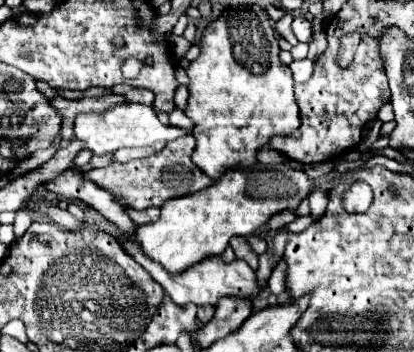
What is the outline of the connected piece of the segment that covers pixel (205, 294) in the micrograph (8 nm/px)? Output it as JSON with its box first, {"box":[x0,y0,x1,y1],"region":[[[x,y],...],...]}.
{"box":[125,241,261,307],"region":[[[127,241],[125,243],[125,251],[139,265],[143,265],[153,275],[155,281],[159,281],[163,285],[163,289],[167,291],[167,295],[179,307],[185,307],[187,303],[195,303],[197,307],[201,307],[201,305],[213,305],[215,307],[221,297],[241,297],[241,299],[255,301],[261,295],[261,287],[259,287],[257,275],[255,275],[255,271],[243,259],[235,259],[233,263],[223,263],[221,257],[213,257],[213,259],[205,259],[205,263],[199,263],[199,267],[191,267],[189,271],[185,271],[185,275],[169,275],[159,263],[153,263],[149,257],[145,257],[143,251],[135,247],[135,243]]]}

